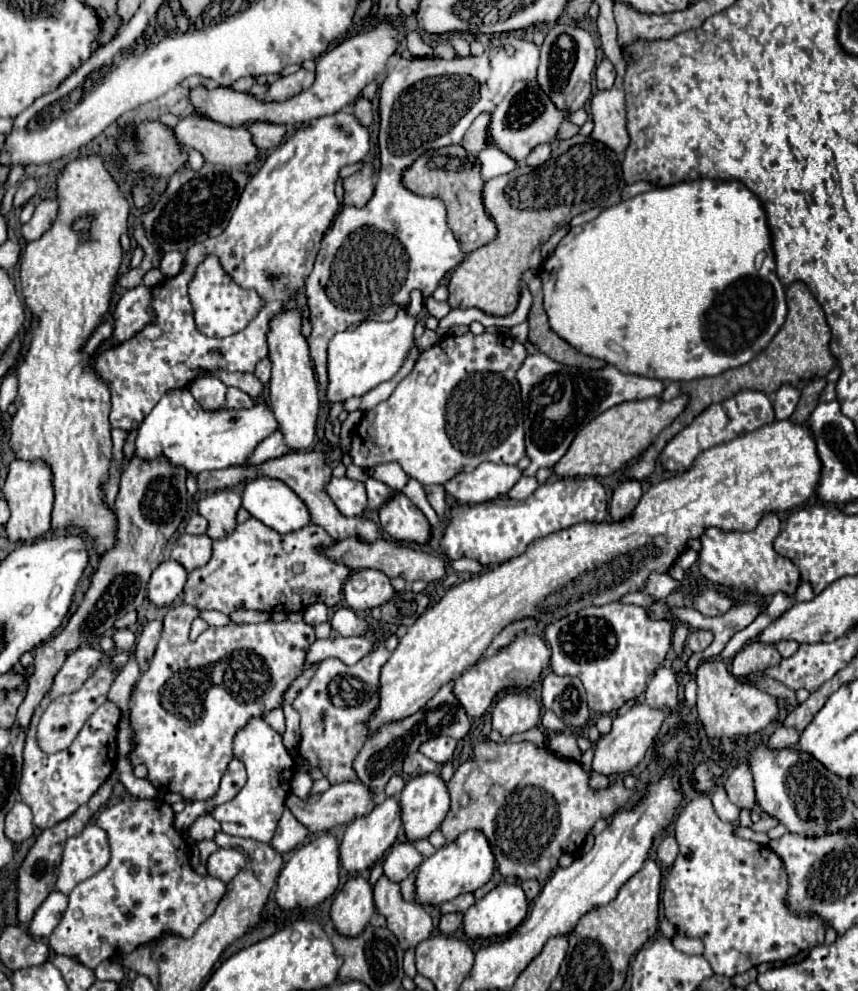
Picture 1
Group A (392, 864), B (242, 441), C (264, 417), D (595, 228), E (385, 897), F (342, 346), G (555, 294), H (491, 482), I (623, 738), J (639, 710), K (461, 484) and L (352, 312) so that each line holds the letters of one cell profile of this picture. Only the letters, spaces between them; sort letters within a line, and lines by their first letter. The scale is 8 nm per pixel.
A
B C
D G
E
F
H K
I J
L

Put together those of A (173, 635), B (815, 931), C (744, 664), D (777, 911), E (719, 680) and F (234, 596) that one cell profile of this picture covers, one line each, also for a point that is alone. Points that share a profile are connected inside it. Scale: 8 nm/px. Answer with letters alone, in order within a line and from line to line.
A
B D
C
E
F

